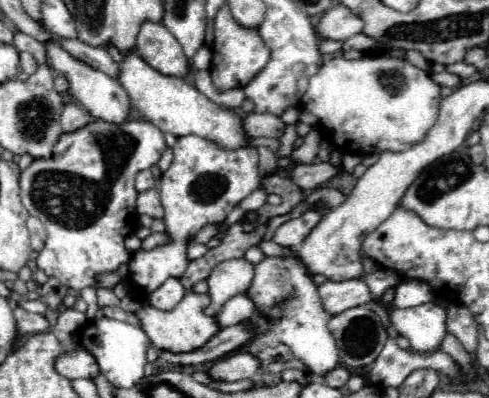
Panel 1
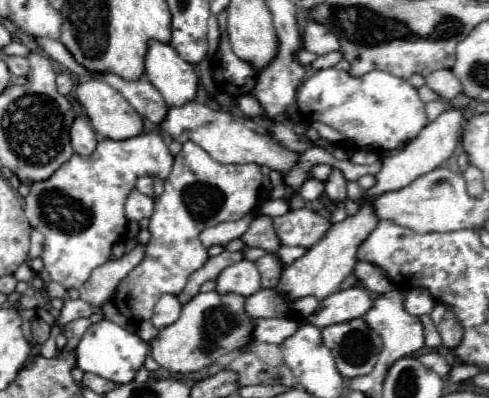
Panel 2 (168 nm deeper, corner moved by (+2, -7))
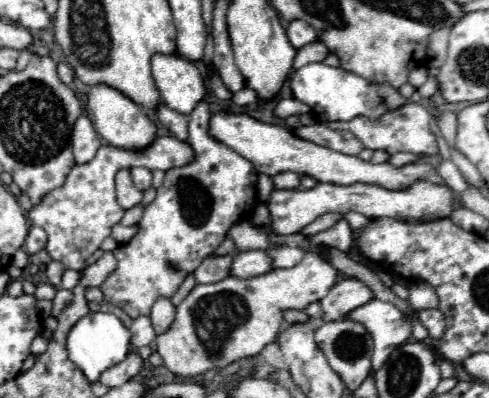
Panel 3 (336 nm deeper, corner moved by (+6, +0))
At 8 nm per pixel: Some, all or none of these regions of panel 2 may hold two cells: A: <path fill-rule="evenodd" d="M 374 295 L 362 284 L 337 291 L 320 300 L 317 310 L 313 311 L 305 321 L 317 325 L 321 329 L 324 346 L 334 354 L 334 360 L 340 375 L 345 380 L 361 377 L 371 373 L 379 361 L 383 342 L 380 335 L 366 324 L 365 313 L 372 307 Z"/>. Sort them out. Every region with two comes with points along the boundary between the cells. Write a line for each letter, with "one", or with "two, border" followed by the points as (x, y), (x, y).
A: two, border (363, 317), (335, 322), (321, 330)

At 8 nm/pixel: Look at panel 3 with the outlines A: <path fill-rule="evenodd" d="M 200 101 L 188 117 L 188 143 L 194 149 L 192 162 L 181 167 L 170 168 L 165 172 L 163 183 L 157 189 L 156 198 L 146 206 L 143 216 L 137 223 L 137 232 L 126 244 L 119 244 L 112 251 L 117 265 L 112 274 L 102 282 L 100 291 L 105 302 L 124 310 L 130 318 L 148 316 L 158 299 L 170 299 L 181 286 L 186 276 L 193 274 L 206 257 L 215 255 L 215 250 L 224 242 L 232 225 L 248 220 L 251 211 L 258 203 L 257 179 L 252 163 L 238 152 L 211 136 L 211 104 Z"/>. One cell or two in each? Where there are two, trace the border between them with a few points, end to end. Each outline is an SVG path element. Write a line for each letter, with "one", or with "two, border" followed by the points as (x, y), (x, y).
A: one

